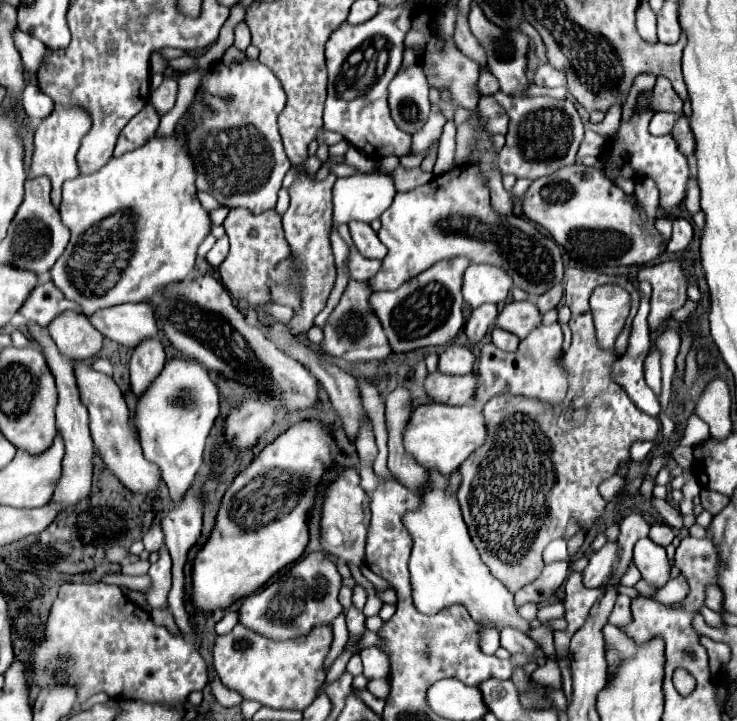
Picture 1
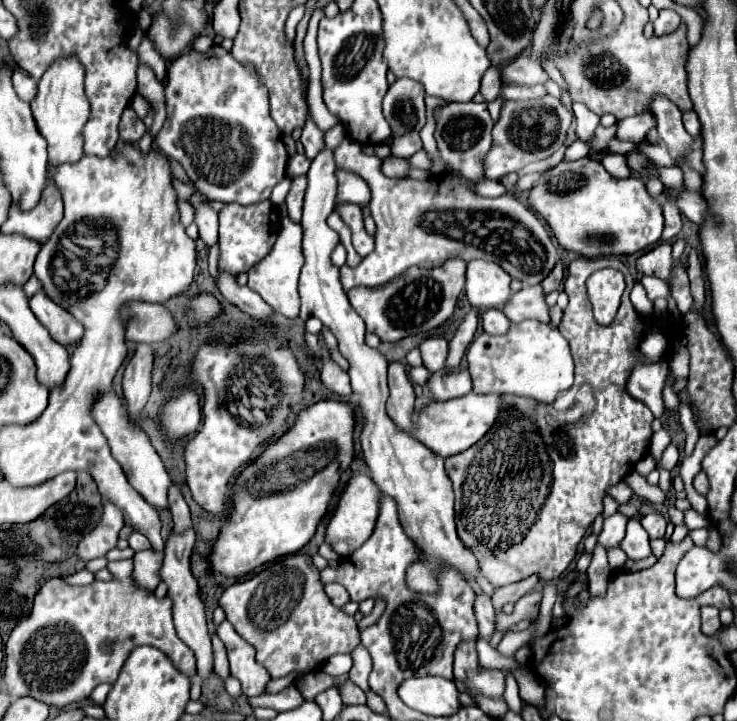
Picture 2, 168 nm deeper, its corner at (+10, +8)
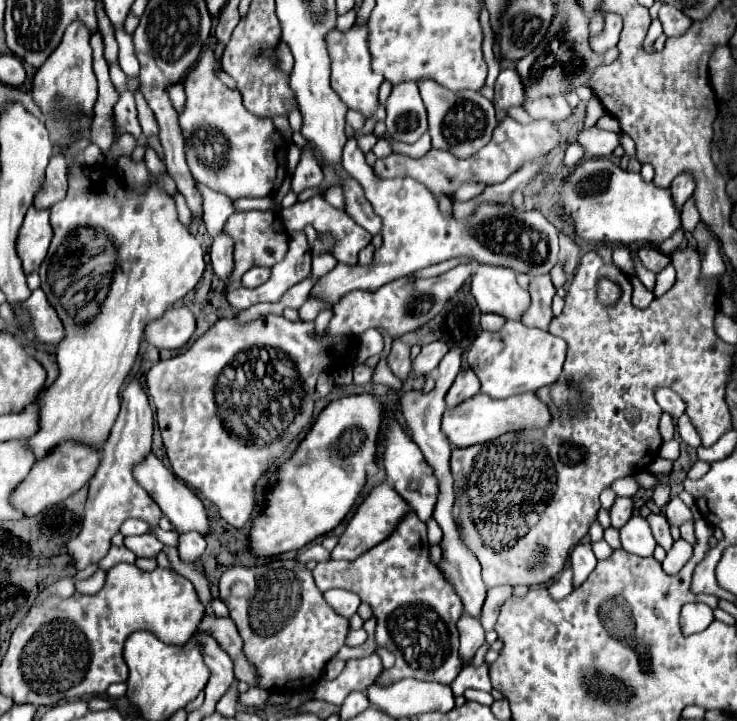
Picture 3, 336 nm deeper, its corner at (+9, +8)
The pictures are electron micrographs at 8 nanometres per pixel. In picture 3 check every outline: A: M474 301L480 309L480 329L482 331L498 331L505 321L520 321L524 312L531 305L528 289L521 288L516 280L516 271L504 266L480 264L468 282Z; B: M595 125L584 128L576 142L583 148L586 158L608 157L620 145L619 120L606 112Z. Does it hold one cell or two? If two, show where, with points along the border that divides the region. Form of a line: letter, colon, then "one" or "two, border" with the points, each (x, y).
A: two, border (481, 314), (483, 312), (493, 312), (501, 315), (506, 320)
B: two, border (595, 125), (609, 131), (620, 132)

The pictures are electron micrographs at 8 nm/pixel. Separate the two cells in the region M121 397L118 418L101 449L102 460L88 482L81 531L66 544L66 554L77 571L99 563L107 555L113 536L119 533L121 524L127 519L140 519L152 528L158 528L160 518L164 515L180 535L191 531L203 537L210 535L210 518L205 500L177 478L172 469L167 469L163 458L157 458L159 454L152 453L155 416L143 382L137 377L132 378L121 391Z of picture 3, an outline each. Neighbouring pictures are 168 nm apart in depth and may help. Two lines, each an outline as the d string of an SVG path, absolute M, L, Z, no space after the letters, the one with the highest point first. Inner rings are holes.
M137 377L121 391L118 418L111 429L106 444L102 447L102 460L97 472L88 482L88 495L84 503L83 523L77 537L68 540L66 554L77 571L97 564L111 549L113 536L119 533L121 524L127 519L140 519L152 528L158 528L162 510L149 494L134 479L133 470L152 453L152 437L155 416L143 386Z
M150 453L147 458L143 459L143 462L137 464L133 470L134 479L155 500L162 510L162 515L171 521L177 533L181 535L194 531L203 537L208 537L210 518L204 505L205 500L202 500L198 493L194 492L183 480L177 478L172 469L167 469L163 458L159 460L157 457L160 457L159 454Z

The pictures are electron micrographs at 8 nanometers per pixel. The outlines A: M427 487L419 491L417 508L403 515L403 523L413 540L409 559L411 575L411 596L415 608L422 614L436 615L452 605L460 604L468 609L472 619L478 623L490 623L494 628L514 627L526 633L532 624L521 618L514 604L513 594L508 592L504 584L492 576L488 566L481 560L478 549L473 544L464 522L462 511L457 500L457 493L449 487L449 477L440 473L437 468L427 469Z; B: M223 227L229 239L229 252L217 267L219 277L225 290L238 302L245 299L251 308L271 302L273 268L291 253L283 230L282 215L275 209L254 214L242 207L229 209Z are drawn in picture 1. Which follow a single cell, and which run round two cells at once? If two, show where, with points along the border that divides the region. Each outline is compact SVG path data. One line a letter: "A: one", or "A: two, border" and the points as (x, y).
A: one
B: one

